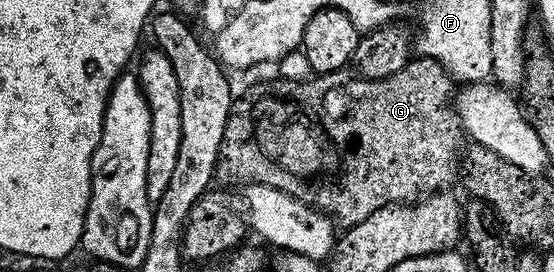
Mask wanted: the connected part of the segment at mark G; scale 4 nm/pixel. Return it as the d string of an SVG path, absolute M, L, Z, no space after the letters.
M424 58L410 59L409 65L386 80L364 80L359 75L350 74L348 71L323 72L314 75L314 80L269 80L266 84L257 84L250 92L245 92L233 101L233 109L229 112L227 126L223 130L223 142L217 151L217 172L225 175L229 180L245 180L249 184L262 184L271 186L275 190L283 190L291 194L296 200L310 204L328 214L338 223L346 227L353 227L370 217L375 210L382 209L388 204L402 202L416 202L426 196L433 195L450 187L449 183L459 176L459 161L463 156L463 129L461 120L454 108L455 80L445 68L437 61Z

